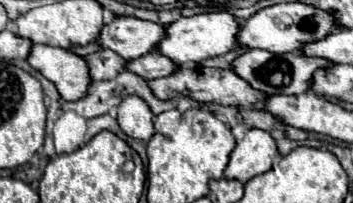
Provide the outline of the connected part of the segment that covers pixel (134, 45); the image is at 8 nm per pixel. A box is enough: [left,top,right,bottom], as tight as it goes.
[95,16,165,58]

